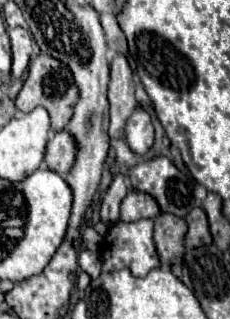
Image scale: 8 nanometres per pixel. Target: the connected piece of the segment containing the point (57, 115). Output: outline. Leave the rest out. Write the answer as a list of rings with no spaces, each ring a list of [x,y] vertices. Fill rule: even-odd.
[[[42,54],[42,56],[36,56],[28,66],[28,78],[16,98],[16,108],[20,112],[32,112],[36,106],[46,108],[50,114],[52,132],[62,132],[72,118],[72,108],[74,108],[76,100],[78,100],[78,90],[76,90],[76,84],[72,80],[72,74],[66,68],[66,64]]]

